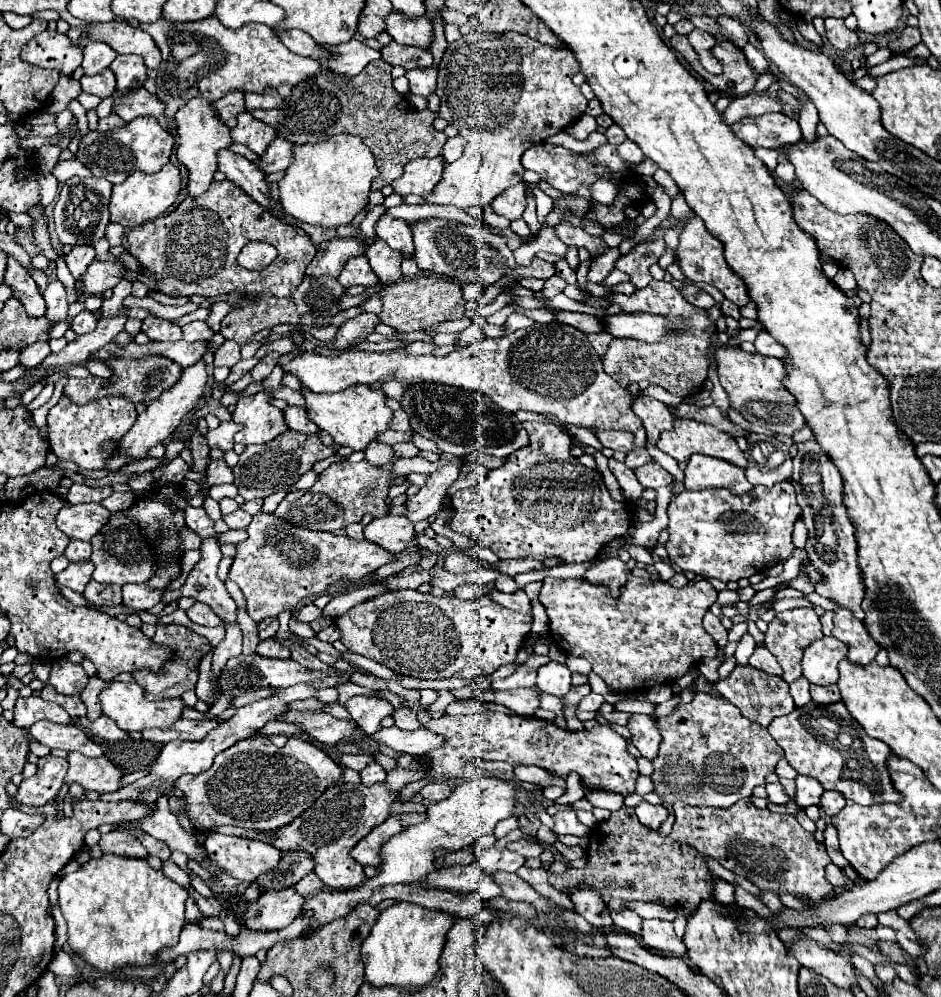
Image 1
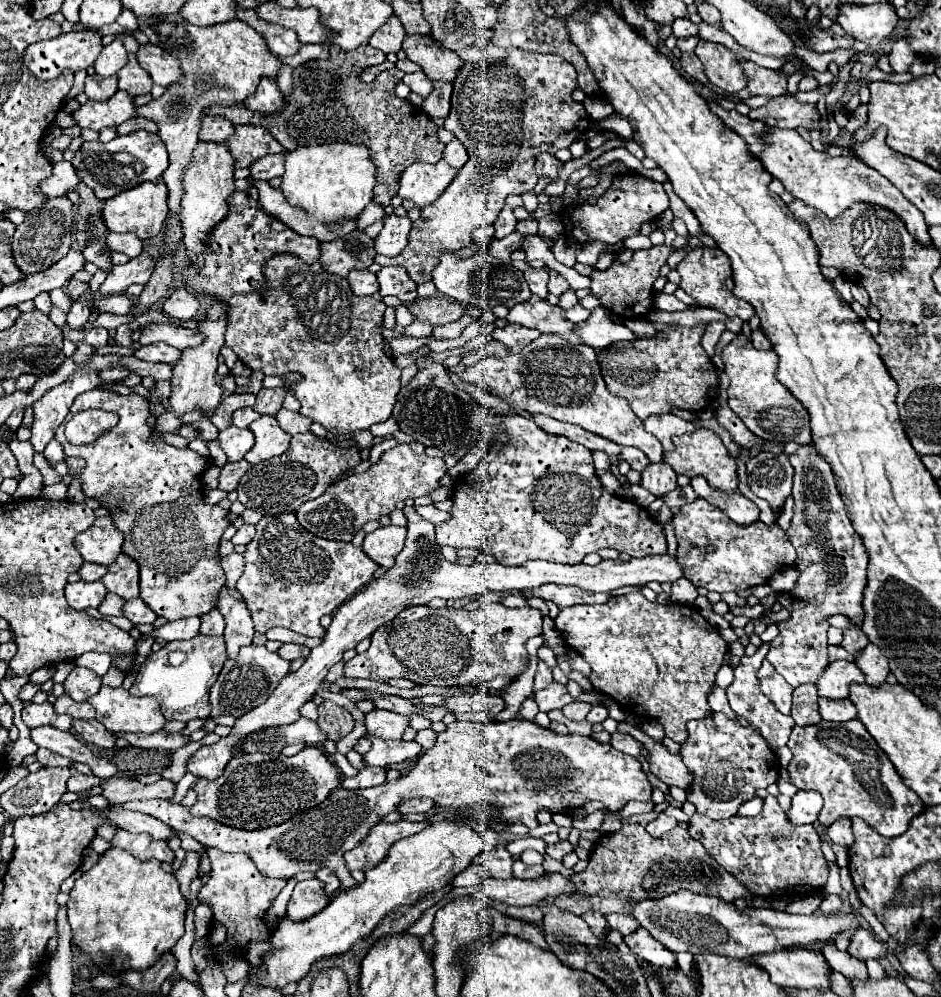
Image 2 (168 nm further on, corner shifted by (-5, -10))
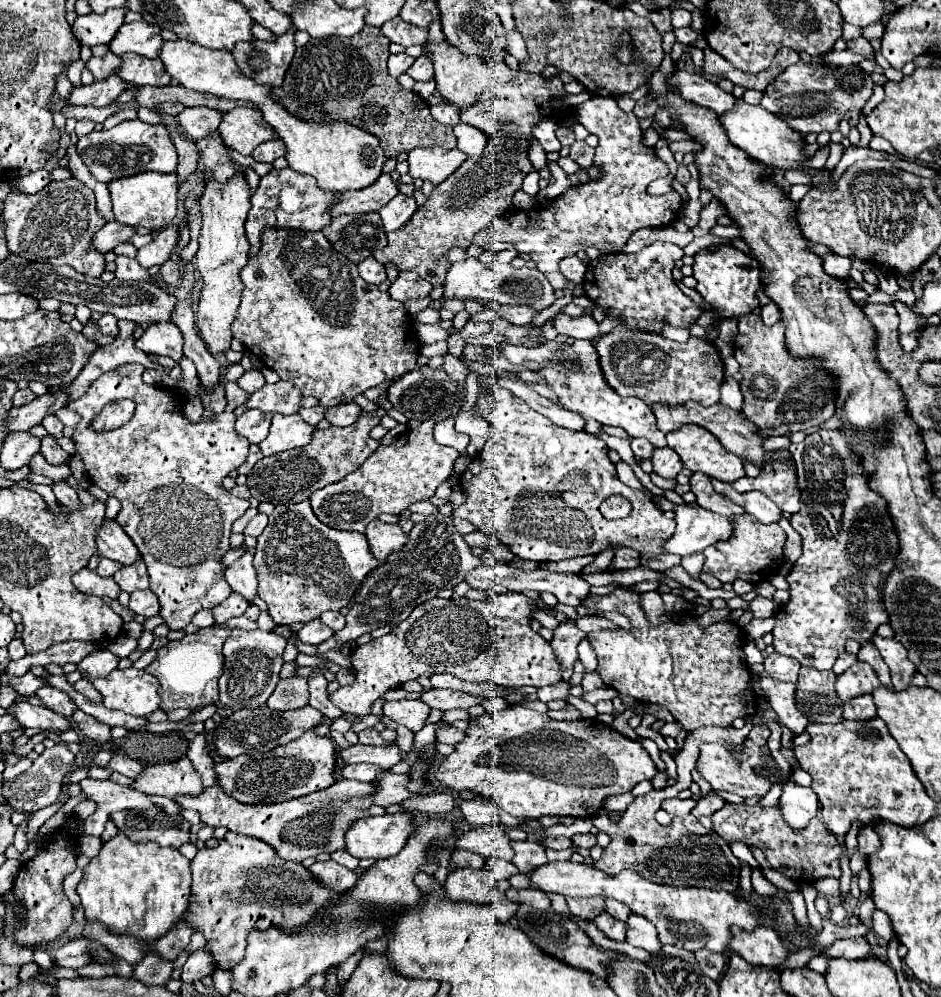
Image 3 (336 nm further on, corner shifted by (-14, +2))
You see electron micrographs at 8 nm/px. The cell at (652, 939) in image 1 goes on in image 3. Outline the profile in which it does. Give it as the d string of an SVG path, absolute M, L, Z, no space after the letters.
M630 914L628 920L626 920L626 926L628 926L628 942L636 948L644 948L652 954L660 954L662 950L662 944L658 940L658 932L656 928L650 924L650 920L646 920L644 916L638 916L638 914Z

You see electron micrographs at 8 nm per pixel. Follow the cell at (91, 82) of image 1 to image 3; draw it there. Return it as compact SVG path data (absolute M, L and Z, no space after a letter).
M106 54L104 58L92 58L88 62L88 70L94 74L94 78L100 82L100 80L106 80L108 76L112 76L114 72L118 72L118 68L122 66L122 60L114 54Z

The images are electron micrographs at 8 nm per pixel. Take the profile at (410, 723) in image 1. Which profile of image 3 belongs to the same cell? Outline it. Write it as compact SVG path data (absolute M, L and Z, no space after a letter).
M446 726L446 728L438 728L436 730L436 742L444 742L444 744L458 744L464 738L464 730L458 730L454 726Z

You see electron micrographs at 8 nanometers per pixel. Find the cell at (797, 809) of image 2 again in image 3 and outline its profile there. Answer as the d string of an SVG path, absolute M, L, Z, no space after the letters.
M786 782L784 792L780 796L780 806L782 806L784 820L794 830L800 830L808 826L808 822L818 814L818 796L812 788Z

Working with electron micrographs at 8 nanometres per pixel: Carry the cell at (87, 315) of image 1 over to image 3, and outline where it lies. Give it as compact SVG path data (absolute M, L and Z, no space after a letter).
M104 314L100 320L98 320L98 326L100 326L100 332L102 334L110 334L110 336L116 336L118 334L118 326L116 326L116 318L110 316L110 314Z

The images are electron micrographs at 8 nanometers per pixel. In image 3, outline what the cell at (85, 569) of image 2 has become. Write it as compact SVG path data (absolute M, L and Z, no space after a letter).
M100 558L100 564L98 564L98 574L100 576L112 576L118 568L120 568L122 564L118 564L118 562L114 562L114 560L108 560L108 558Z

